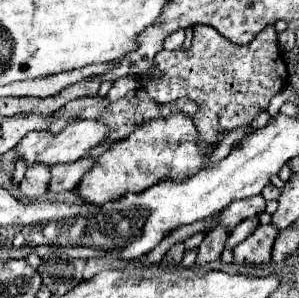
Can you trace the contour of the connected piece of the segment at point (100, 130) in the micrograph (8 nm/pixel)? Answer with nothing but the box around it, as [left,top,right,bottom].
[16,120,108,166]

